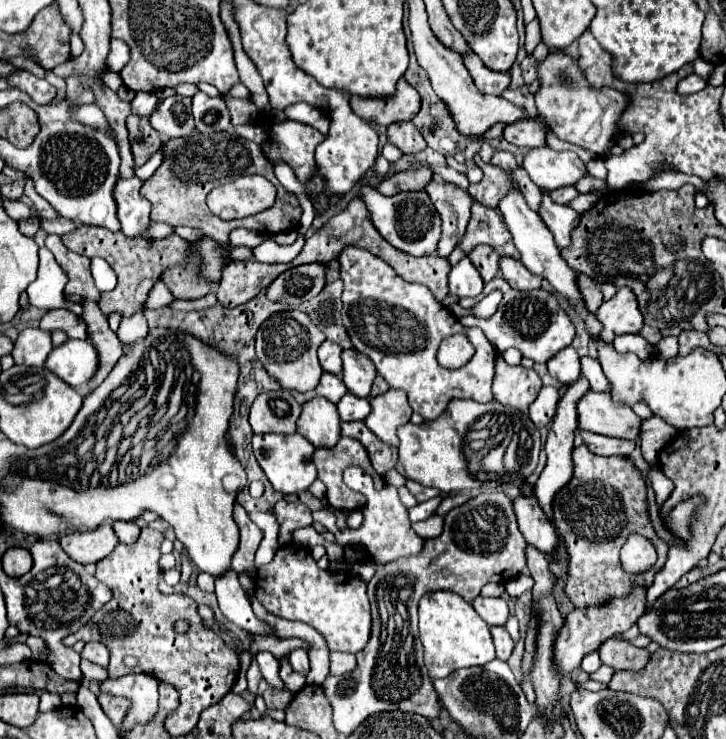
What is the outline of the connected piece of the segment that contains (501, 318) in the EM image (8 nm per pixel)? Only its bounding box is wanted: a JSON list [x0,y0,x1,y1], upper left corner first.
[460,277,574,363]

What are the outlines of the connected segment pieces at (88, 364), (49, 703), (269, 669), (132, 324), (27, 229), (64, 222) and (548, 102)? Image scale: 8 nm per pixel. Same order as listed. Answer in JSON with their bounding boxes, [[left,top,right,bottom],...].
[[46,339,96,387],[40,693,60,711],[256,651,286,691],[118,313,148,345],[18,217,40,237],[42,219,76,235],[536,53,626,159]]

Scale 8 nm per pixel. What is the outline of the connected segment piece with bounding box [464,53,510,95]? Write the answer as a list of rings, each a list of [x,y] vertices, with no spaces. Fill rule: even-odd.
[[[470,53],[464,59],[466,69],[470,71],[476,87],[482,93],[490,93],[490,95],[502,95],[502,91],[510,85],[510,73],[500,73],[500,71],[492,71],[488,69],[482,59],[478,59],[474,53]]]

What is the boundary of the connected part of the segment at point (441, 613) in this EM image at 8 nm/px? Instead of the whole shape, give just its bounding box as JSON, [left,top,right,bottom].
[420,591,494,679]

